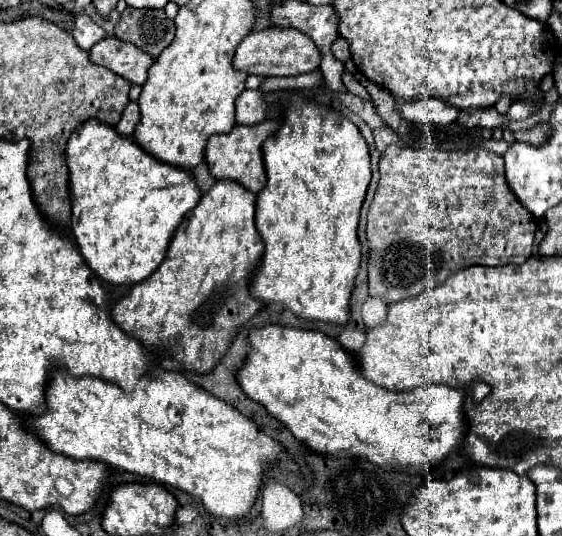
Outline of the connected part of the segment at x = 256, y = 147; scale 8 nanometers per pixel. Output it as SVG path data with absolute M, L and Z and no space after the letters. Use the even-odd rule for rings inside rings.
M265 120L253 126L235 126L229 134L211 136L205 146L205 162L215 180L235 180L253 194L259 194L265 188L265 168L261 156L261 144L267 136L277 130L277 120Z

